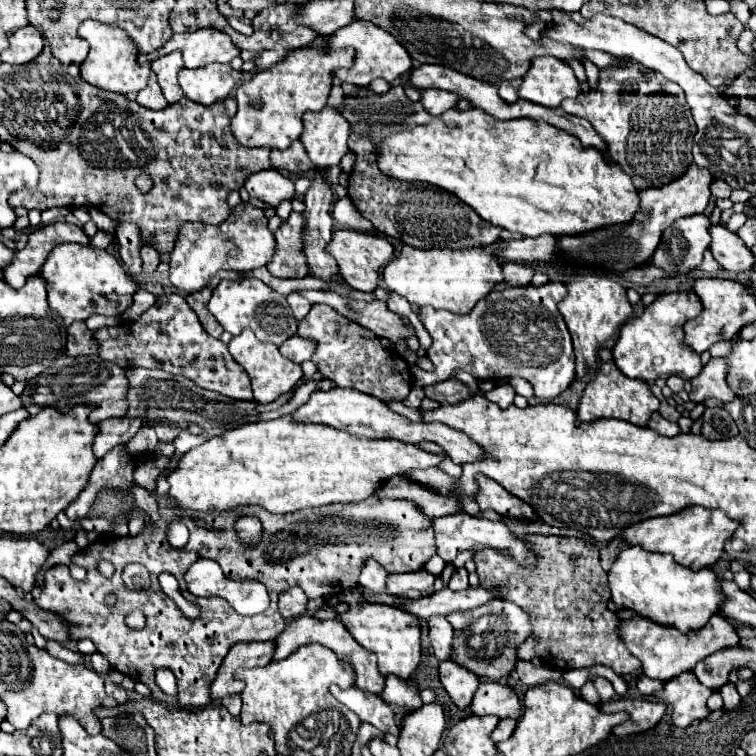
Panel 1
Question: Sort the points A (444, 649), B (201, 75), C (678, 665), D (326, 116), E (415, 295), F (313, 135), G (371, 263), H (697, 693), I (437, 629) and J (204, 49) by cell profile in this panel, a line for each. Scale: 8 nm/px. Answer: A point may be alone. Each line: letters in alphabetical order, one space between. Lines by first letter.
A I
B
C
D F
E
G
H
J

